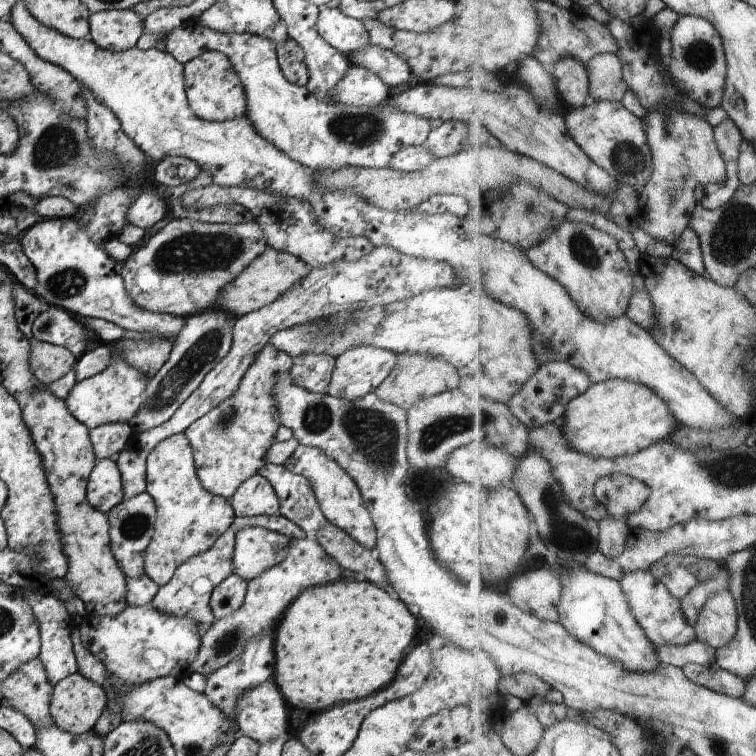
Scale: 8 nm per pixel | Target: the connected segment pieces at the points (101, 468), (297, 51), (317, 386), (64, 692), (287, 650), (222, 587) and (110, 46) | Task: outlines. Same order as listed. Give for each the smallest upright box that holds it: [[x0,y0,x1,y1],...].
[[86,458,122,514],[277,36,308,86],[290,353,335,394],[49,671,108,735],[272,581,416,712],[210,572,247,619],[89,9,145,51]]

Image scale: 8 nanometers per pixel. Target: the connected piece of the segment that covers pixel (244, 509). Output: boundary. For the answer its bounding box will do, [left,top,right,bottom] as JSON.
[230,472,279,517]

